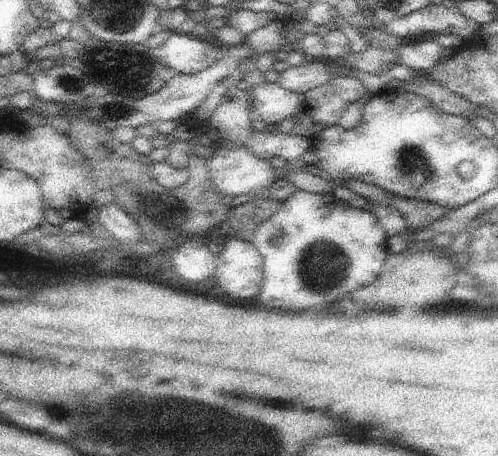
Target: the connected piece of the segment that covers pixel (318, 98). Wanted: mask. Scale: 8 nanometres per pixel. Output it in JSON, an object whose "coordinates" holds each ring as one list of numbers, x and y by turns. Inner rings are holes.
{"coordinates":[[344,76,332,78,330,84,320,88,312,88,304,94,304,114,308,114,314,124,320,122,322,126,330,128,340,124,340,118,348,104,362,98,368,90,360,84,360,80]]}

